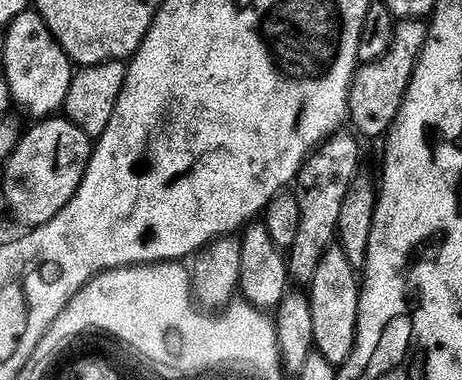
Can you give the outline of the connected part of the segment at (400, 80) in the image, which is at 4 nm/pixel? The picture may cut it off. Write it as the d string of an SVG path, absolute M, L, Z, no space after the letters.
M401 19L393 29L392 44L387 53L357 70L349 98L349 119L362 135L382 138L398 119L428 35L429 25L423 19Z

